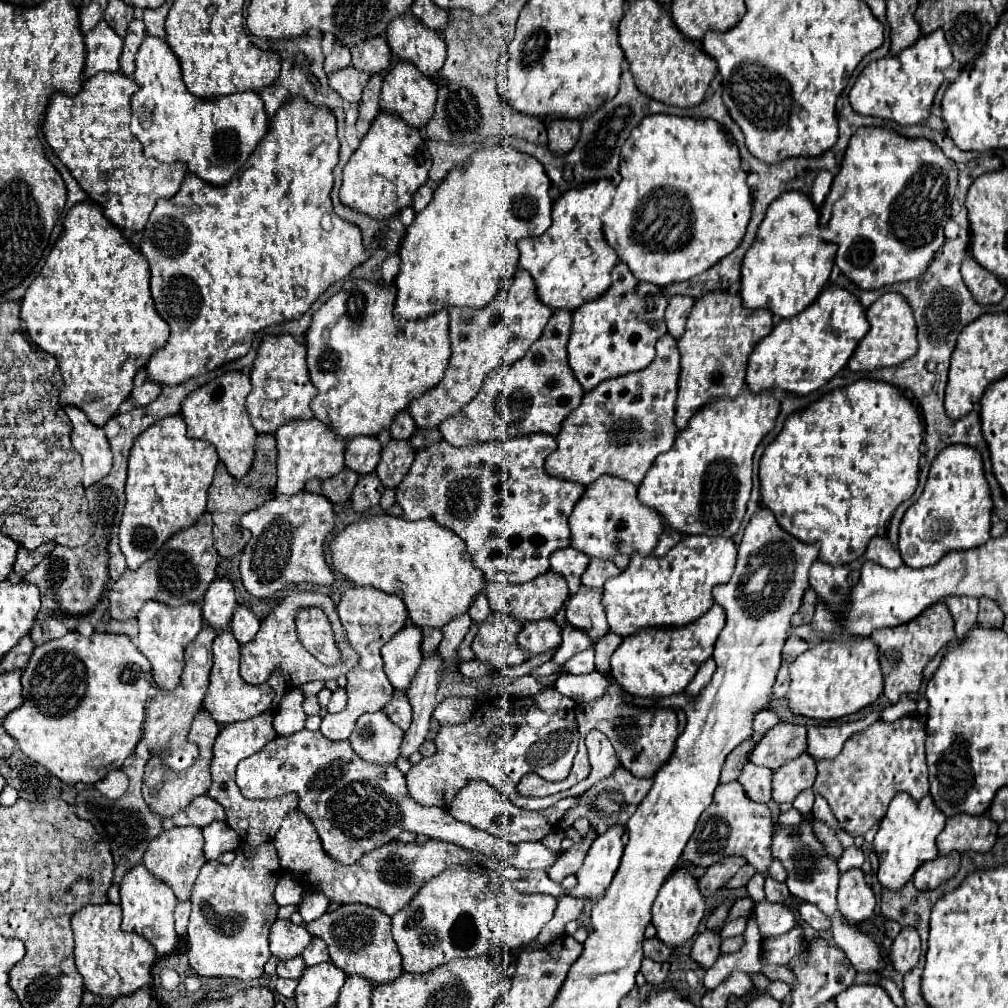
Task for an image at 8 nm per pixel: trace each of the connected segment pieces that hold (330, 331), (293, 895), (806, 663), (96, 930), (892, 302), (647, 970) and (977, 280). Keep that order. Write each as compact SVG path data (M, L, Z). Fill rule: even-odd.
M348 280L338 294L334 294L320 310L312 316L312 324L306 332L308 348L308 374L318 394L310 406L318 420L322 420L336 438L352 440L356 436L378 436L386 430L396 414L404 412L414 398L432 390L444 376L450 360L450 338L448 338L448 308L436 304L434 316L426 320L406 322L394 316L394 286L370 284L366 280Z
M282 874L278 884L276 884L276 890L274 890L274 900L278 906L284 906L284 904L298 904L302 898L302 884L298 884L298 880L290 874Z
M862 638L856 642L832 640L832 642L816 644L790 664L790 678L792 678L792 684L788 692L788 702L790 702L792 714L814 718L814 720L838 720L838 718L856 714L862 708L876 702L878 696L882 694L882 670L878 668L878 648L874 648L874 642L870 638Z
M108 902L102 906L84 906L72 916L72 930L74 930L74 956L76 968L84 978L84 988L92 994L120 998L134 994L140 988L146 988L152 980L150 972L156 962L156 952L142 940L142 936L126 934L120 928L120 906Z
M884 294L880 296L868 310L866 310L866 318L870 324L868 334L862 338L862 342L858 344L856 352L852 354L848 368L852 372L858 370L878 370L878 368L890 368L890 366L898 366L900 362L908 360L910 356L914 356L918 352L918 340L916 340L916 324L914 324L914 316L912 316L912 308L906 304L906 300L902 300L902 296L898 294Z
M642 960L642 974L650 986L662 986L668 976L668 962L654 962L654 960Z
M970 254L962 262L962 280L970 288L974 302L980 306L998 304L1006 294L1006 286L998 284L998 280L994 280L984 268L978 268Z

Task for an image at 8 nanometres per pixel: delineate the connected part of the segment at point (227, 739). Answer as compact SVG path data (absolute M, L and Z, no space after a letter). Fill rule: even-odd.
M264 712L262 716L256 716L254 720L246 720L242 724L228 724L220 730L216 742L214 742L214 756L210 762L210 774L212 774L212 786L208 790L208 794L222 804L222 808L226 810L226 822L232 830L236 830L236 834L240 836L240 840L248 846L260 846L264 842L274 840L280 822L286 814L294 812L298 806L298 798L294 794L286 794L274 800L248 800L242 796L240 788L234 782L234 774L236 774L236 766L240 760L248 758L250 754L258 752L264 748L264 744L268 744L272 738L276 736L274 728L272 728L272 712Z

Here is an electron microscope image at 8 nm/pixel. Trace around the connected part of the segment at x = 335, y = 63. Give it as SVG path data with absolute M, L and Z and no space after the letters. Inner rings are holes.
M336 44L334 52L330 56L326 56L326 60L324 60L324 72L330 74L330 72L336 72L336 70L342 70L348 66L350 66L350 50Z

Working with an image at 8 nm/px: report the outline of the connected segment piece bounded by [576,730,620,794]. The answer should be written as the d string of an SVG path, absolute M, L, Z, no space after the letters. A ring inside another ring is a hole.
M590 730L590 734L586 736L586 748L590 760L590 774L586 780L576 784L576 794L582 794L586 788L590 788L590 784L604 780L614 768L620 766L610 740L602 732Z

